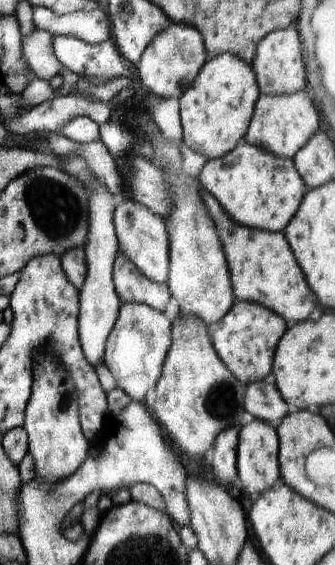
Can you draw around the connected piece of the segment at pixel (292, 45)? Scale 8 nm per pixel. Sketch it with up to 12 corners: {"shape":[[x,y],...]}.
{"shape":[[296,22],[268,33],[251,66],[261,95],[308,89]]}

